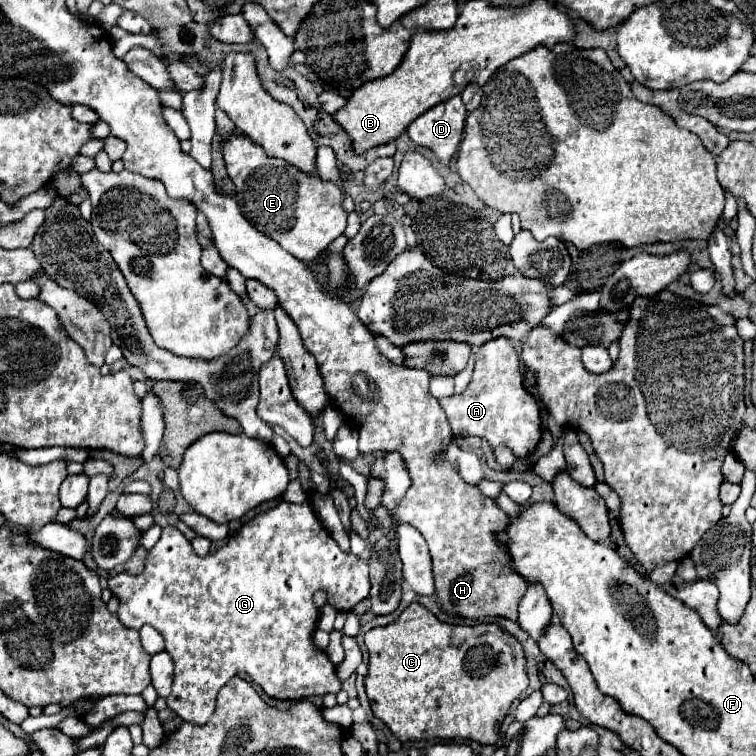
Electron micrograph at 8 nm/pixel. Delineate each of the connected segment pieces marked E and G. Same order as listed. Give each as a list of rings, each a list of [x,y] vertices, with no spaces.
[[[236,130],[222,142],[222,154],[244,218],[296,258],[304,262],[316,260],[344,232],[346,212],[340,206],[342,192],[336,184],[302,174],[284,160],[268,158],[262,146]]]
[[[280,502],[252,518],[238,534],[230,536],[226,546],[204,558],[192,550],[184,534],[174,526],[166,526],[158,544],[148,550],[144,572],[138,576],[122,572],[108,580],[108,588],[120,600],[118,618],[126,628],[140,630],[144,624],[150,624],[164,634],[166,652],[176,666],[172,694],[166,698],[168,708],[184,722],[204,726],[214,714],[218,690],[238,672],[248,672],[268,698],[300,700],[338,694],[342,680],[336,674],[336,666],[312,638],[318,622],[318,606],[312,596],[324,590],[328,604],[348,612],[368,596],[370,580],[368,562],[344,552],[336,544],[320,524],[312,504]]]

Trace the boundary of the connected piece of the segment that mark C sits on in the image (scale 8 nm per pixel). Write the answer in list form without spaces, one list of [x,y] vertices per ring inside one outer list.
[[[412,602],[396,622],[368,630],[364,644],[368,648],[366,694],[370,698],[372,712],[394,732],[400,742],[464,738],[478,744],[496,744],[510,704],[528,686],[522,646],[512,636],[502,632],[500,626],[448,624],[438,620],[418,602]]]

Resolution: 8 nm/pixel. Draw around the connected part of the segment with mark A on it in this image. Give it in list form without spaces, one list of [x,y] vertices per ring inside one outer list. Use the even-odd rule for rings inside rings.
[[[506,338],[486,342],[476,352],[474,378],[460,396],[438,400],[448,416],[454,436],[480,436],[492,448],[508,446],[516,458],[526,458],[534,452],[542,438],[542,420],[536,398],[524,390],[520,374],[520,356],[516,346]]]

